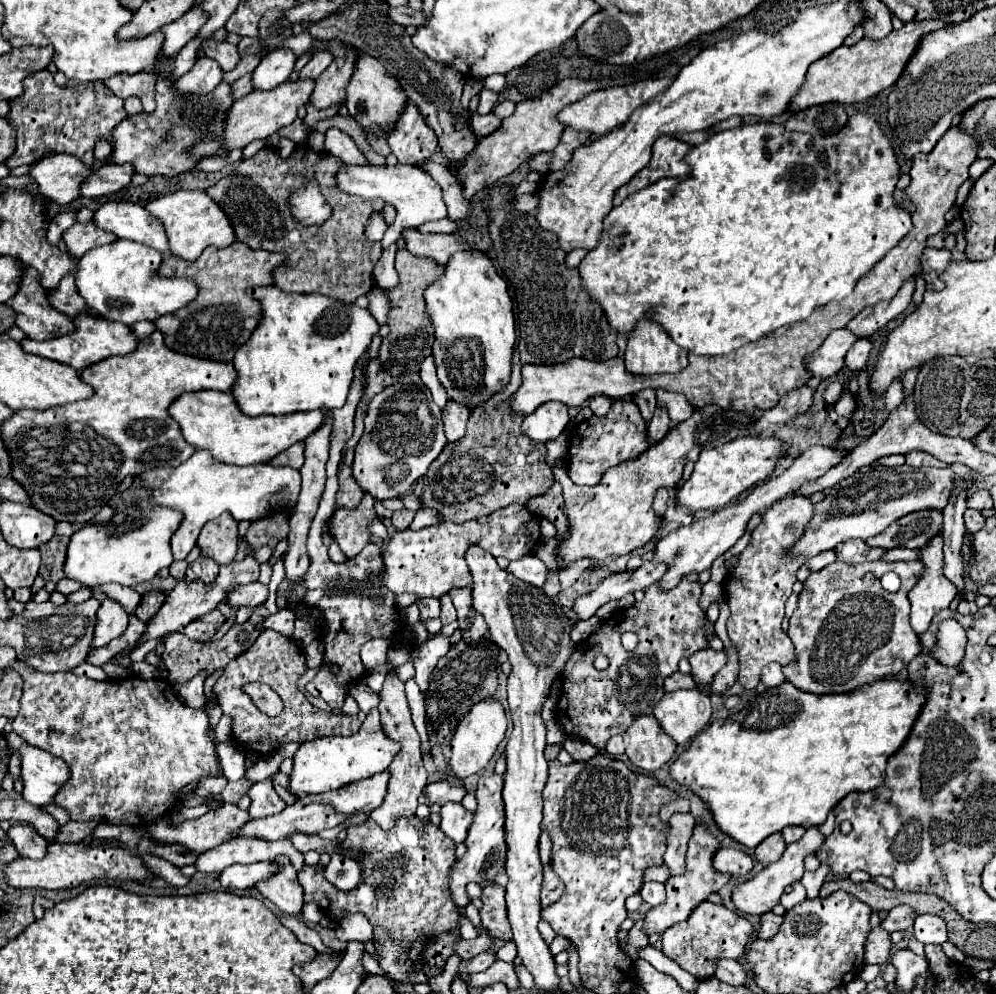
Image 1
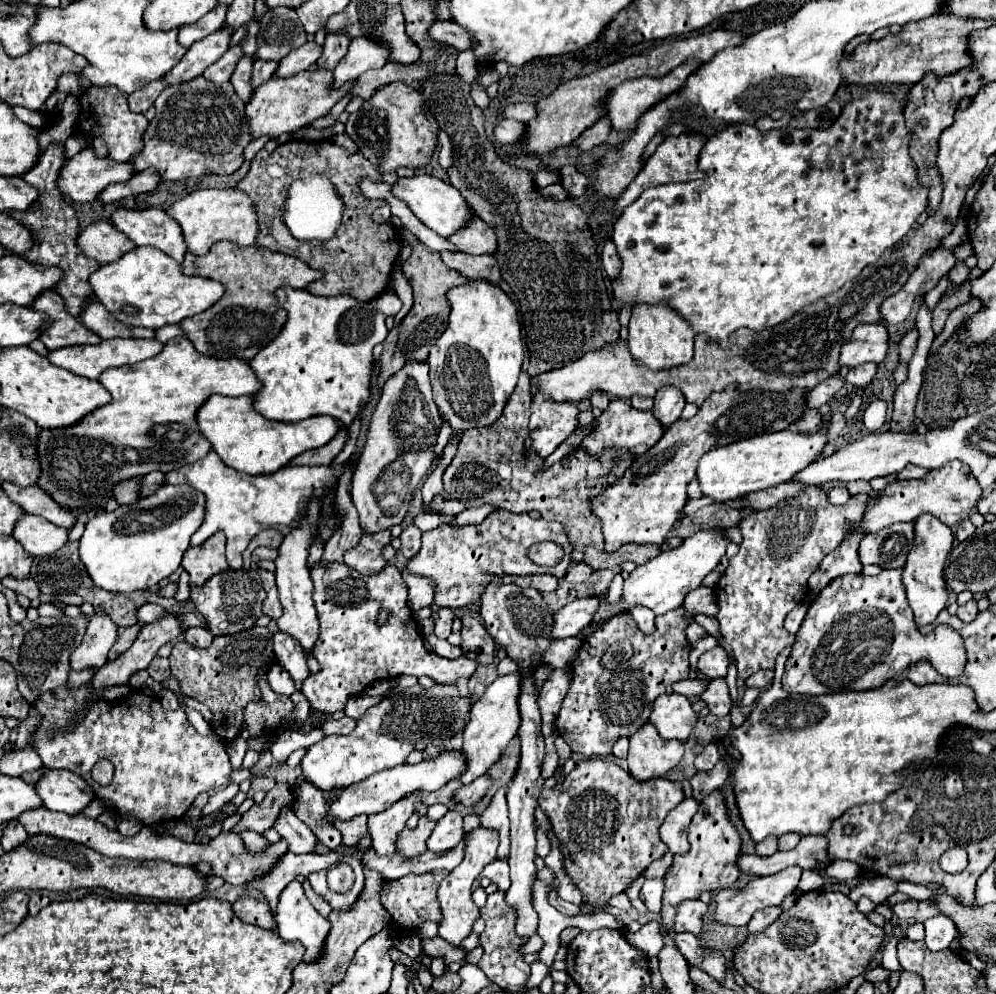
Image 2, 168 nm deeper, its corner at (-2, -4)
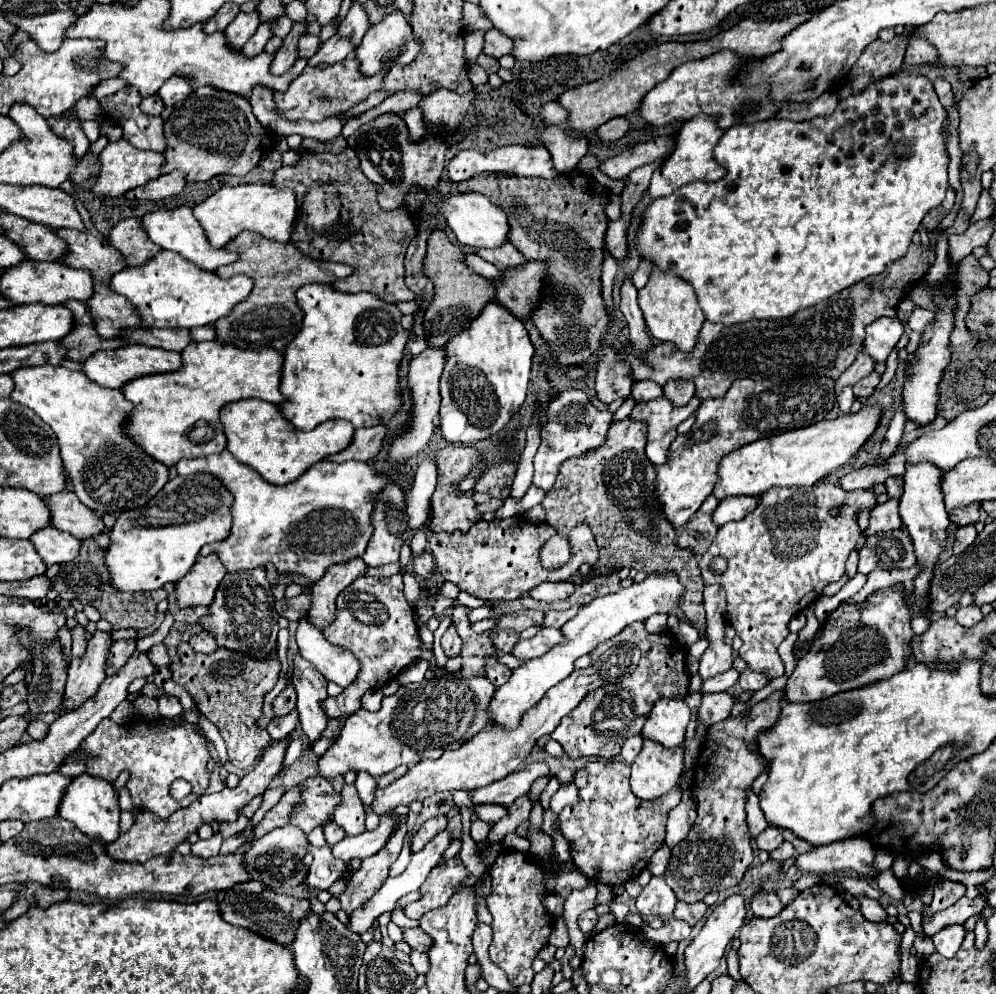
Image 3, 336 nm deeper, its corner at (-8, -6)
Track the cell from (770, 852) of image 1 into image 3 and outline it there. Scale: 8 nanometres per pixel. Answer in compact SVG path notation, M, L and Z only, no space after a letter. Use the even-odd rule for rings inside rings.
M771 826L771 828L767 828L765 832L761 832L755 842L757 842L757 848L771 852L771 850L775 850L775 848L781 846L783 836L781 836L781 830L777 830L775 826Z

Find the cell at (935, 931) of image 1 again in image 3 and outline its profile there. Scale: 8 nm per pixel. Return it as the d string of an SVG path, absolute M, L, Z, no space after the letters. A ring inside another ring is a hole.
M955 924L955 926L947 926L941 932L937 932L933 936L933 944L939 954L943 954L945 958L953 958L961 948L963 938L965 938L965 928Z

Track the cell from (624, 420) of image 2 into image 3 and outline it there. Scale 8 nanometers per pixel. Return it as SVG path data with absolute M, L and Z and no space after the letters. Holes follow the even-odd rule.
M665 396L651 400L651 402L639 402L631 418L635 420L645 420L649 426L649 436L647 436L647 458L653 464L663 464L667 460L667 452L671 442L677 436L677 426L687 420L691 414L697 412L701 404L699 396L693 396L689 404L677 408L673 406Z

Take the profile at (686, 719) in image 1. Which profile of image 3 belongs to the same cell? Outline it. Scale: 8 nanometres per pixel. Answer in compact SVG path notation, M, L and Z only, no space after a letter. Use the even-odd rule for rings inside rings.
M663 698L651 708L641 736L673 748L685 740L685 728L689 720L691 710L685 700Z

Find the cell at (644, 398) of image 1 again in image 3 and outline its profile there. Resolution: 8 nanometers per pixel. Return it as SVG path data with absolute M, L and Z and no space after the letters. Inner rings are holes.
M637 380L637 382L633 382L631 396L633 396L637 402L655 400L655 398L661 398L661 396L663 396L663 388L661 388L657 382L653 382L653 380Z

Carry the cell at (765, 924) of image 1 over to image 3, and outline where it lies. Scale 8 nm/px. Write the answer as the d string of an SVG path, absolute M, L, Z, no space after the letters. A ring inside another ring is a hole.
M759 890L751 896L751 902L749 902L751 910L755 916L761 916L761 918L771 918L775 914L779 914L779 910L783 910L783 904L779 900L779 896L771 890Z

